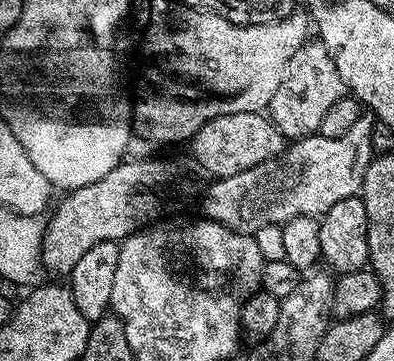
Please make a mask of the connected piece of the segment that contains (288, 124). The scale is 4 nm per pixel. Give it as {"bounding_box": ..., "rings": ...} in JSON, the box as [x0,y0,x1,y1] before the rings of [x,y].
{"bounding_box":[269,40,345,140],"rings":[[[308,40],[293,60],[289,60],[289,68],[285,68],[285,77],[281,79],[281,88],[273,92],[273,100],[269,107],[271,123],[275,125],[284,139],[298,140],[308,138],[310,134],[318,134],[321,120],[325,120],[325,112],[337,104],[345,96],[345,87],[337,64],[329,56],[329,52],[318,40]]]}

